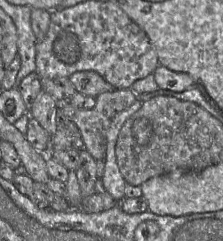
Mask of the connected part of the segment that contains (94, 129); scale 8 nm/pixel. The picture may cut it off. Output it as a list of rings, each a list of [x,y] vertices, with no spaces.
[[[130,88],[114,89],[113,91],[104,92],[95,97],[96,104],[92,109],[79,109],[73,106],[69,101],[59,103],[59,108],[80,130],[84,149],[86,149],[96,161],[102,161],[106,155],[106,137],[112,120],[121,111],[129,108],[137,100],[137,96],[138,95]]]

